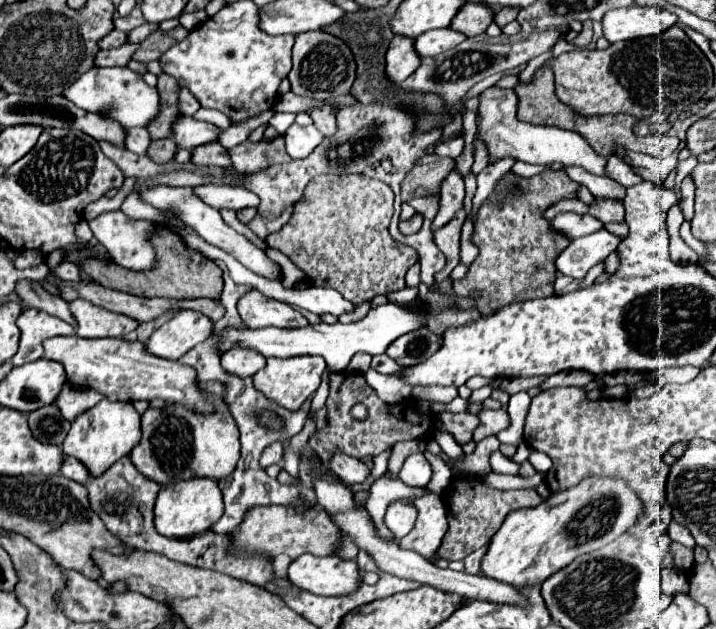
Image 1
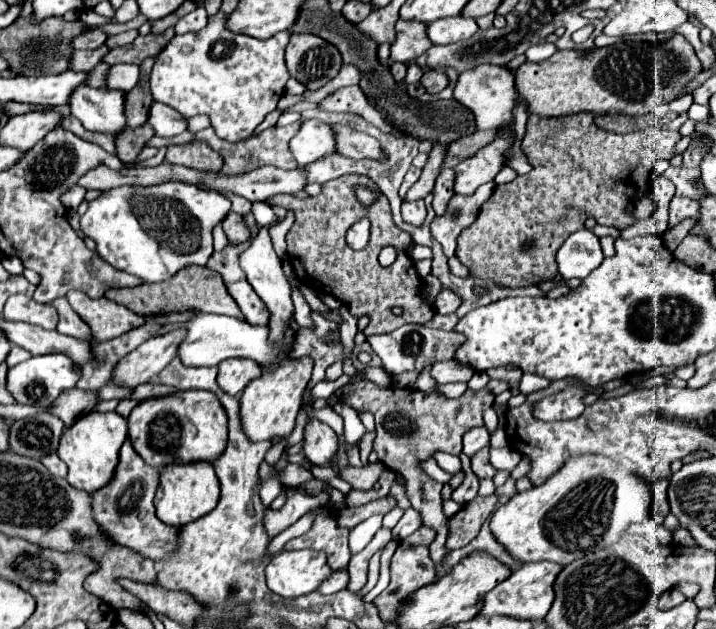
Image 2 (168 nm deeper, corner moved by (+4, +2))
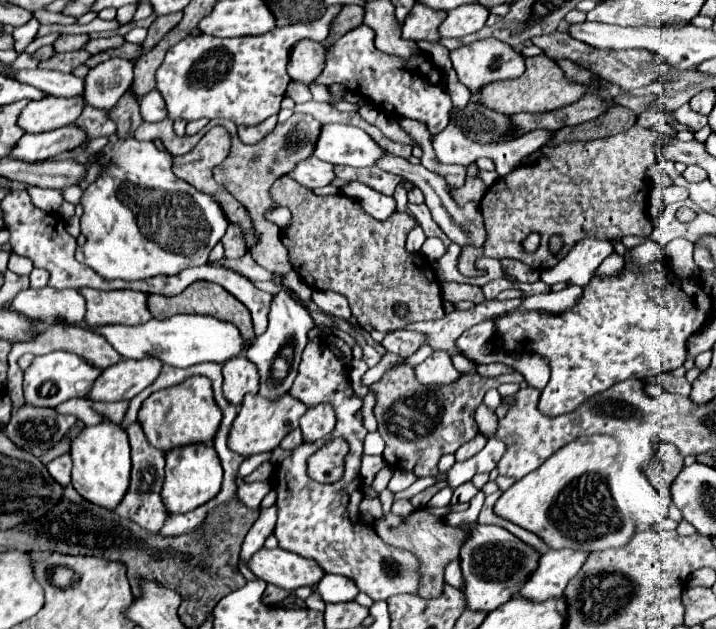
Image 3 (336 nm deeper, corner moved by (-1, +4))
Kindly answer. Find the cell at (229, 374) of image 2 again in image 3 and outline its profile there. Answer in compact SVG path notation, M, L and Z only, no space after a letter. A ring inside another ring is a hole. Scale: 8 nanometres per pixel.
M236 356L224 362L222 374L224 374L222 394L226 400L230 400L230 404L240 406L246 394L258 392L258 372L246 356Z

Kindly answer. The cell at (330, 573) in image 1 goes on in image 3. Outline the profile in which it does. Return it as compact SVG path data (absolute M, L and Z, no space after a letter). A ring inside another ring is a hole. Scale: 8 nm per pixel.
M260 548L248 562L248 570L264 582L270 582L284 590L296 590L300 586L318 584L324 572L312 560L284 552L282 548Z

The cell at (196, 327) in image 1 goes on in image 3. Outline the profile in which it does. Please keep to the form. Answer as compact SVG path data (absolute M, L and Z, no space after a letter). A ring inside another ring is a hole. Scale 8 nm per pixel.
M120 360L96 378L86 398L92 402L132 400L156 380L160 368L158 360Z

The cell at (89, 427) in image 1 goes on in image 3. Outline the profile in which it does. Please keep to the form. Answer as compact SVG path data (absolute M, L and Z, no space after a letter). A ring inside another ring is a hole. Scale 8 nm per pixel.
M108 420L98 426L88 426L84 428L82 434L78 434L78 438L74 438L70 456L74 462L72 486L78 490L78 494L90 500L92 504L114 510L122 502L130 484L132 464L130 464L130 446L126 440L126 432Z

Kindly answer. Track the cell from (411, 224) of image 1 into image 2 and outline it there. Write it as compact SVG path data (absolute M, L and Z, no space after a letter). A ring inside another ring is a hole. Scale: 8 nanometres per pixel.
M417 200L417 202L403 202L403 206L401 206L401 216L403 216L403 220L405 220L407 224L423 226L425 216L427 216L425 202L423 202L423 200Z

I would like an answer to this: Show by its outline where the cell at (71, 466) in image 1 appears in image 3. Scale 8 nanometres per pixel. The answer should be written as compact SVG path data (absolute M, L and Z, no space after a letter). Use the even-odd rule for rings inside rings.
M62 454L62 456L54 458L54 460L48 464L48 472L50 472L52 480L56 480L60 486L68 486L68 484L72 482L70 470L72 470L70 454Z

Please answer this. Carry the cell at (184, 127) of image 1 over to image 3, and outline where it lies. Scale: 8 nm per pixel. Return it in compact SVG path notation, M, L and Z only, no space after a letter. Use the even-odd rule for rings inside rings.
M150 90L140 98L140 114L146 122L156 122L166 118L166 104L158 90Z

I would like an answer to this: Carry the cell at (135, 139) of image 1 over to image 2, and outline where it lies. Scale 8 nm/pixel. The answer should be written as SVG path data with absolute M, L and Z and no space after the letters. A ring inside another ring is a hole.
M81 86L73 92L69 100L71 114L81 120L81 124L91 132L119 134L125 130L125 92L113 88L91 88Z

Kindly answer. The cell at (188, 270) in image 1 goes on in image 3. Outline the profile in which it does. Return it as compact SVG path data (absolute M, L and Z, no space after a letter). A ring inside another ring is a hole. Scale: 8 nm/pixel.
M194 282L182 294L172 296L172 298L148 296L148 304L150 304L150 312L154 318L170 318L174 314L206 314L206 316L214 316L224 322L232 322L242 332L242 338L246 340L248 346L256 338L252 324L250 324L250 312L244 308L244 304L240 300L234 300L234 296L230 296L230 292L226 292L224 288L218 288L216 284L210 284L210 282Z

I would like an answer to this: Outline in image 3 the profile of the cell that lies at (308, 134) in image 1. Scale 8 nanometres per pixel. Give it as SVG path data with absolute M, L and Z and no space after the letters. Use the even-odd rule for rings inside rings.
M326 124L320 132L314 156L330 164L354 168L374 166L386 152L362 130L352 124Z

